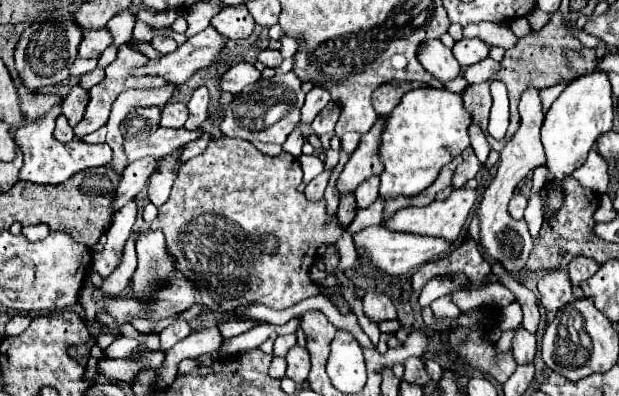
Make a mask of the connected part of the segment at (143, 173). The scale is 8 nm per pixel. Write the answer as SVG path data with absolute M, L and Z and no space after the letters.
M145 157L145 159L129 163L129 167L121 173L121 183L117 187L117 199L113 199L113 211L119 211L123 205L135 199L143 187L147 187L149 175L155 171L155 163L157 159L153 157Z

